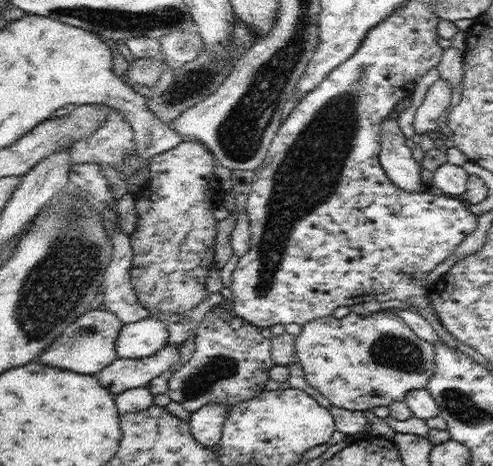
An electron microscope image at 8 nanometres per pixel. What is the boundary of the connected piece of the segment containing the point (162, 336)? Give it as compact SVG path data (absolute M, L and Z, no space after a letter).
M156 317L123 325L116 339L120 358L146 358L162 350L168 343L168 323Z

